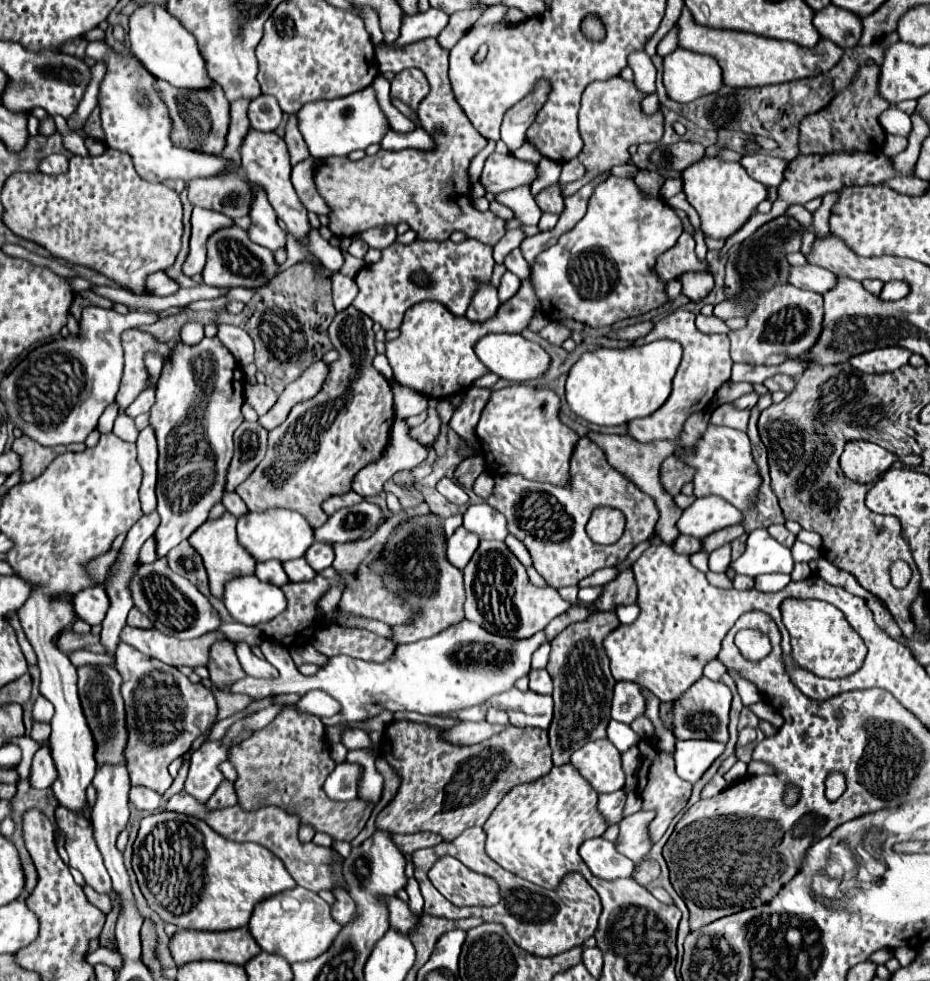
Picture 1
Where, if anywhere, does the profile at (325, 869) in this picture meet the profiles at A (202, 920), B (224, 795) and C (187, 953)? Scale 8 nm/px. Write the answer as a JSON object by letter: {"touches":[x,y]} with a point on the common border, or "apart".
{"A":{"touches":[258,844]},"B":{"touches":[218,809]},"C":"apart"}

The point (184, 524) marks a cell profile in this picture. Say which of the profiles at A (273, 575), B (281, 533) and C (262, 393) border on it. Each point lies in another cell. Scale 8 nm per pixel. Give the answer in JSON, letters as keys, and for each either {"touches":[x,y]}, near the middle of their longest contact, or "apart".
{"A":"apart","B":"apart","C":{"touches":[243,393]}}

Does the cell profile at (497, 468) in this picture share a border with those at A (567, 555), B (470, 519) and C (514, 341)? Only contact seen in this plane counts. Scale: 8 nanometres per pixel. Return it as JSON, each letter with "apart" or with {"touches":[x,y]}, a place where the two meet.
{"A":{"touches":[546,482]},"B":"apart","C":{"touches":[519,382]}}

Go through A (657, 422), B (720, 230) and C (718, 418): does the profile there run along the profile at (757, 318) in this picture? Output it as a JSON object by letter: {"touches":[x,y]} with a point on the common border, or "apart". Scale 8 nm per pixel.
{"A":{"touches":[729,348]},"B":"apart","C":"apart"}

